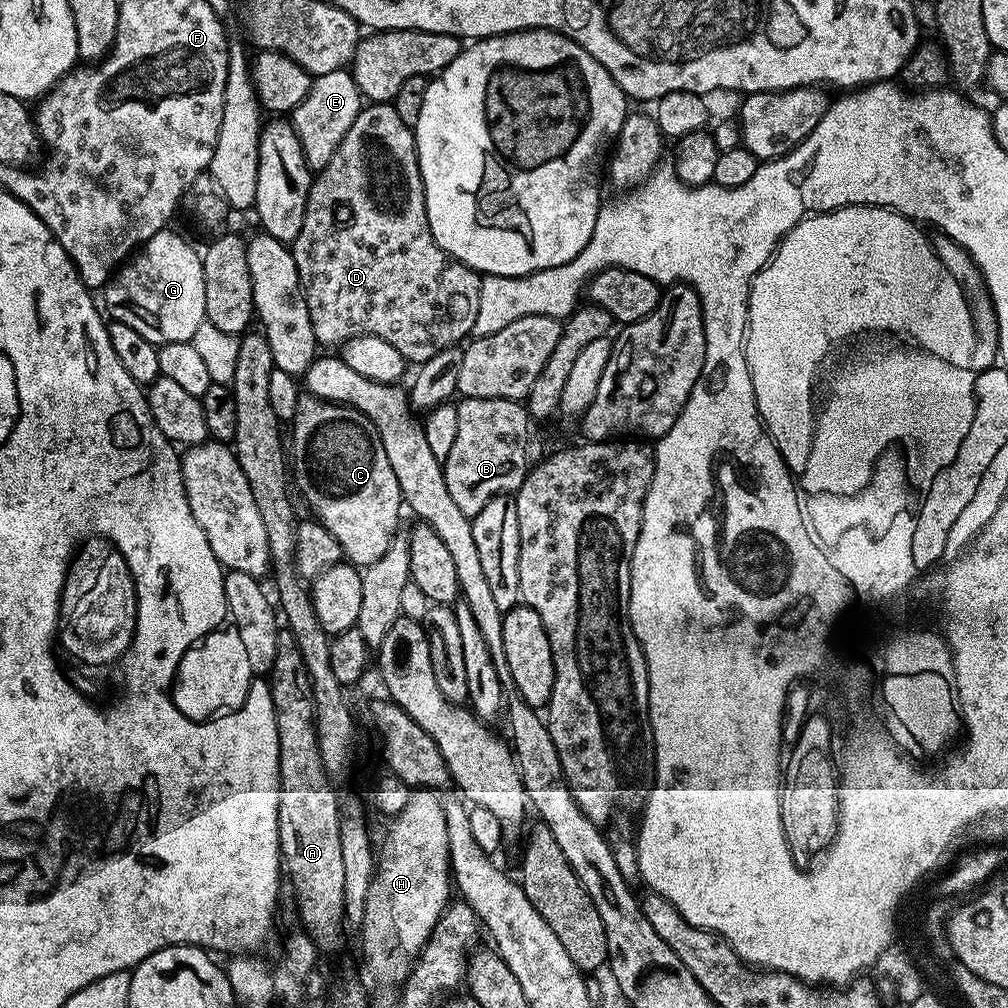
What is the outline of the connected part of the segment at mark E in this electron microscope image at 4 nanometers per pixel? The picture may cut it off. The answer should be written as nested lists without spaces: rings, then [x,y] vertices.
[[[348,68],[330,70],[330,74],[313,79],[310,94],[306,94],[290,114],[292,129],[302,142],[302,154],[309,168],[319,170],[334,158],[338,146],[342,146],[342,138],[346,138],[346,130],[354,126],[354,118],[358,118],[361,107],[361,94]]]

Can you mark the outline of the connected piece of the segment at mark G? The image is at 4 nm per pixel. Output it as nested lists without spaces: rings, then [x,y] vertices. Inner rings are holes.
[[[165,230],[154,234],[144,245],[113,275],[103,289],[103,307],[108,307],[107,315],[112,320],[126,322],[126,326],[138,330],[142,338],[157,346],[170,342],[189,342],[198,330],[198,326],[206,323],[206,278],[204,262],[199,251],[192,249],[188,240],[183,240],[173,230]]]

